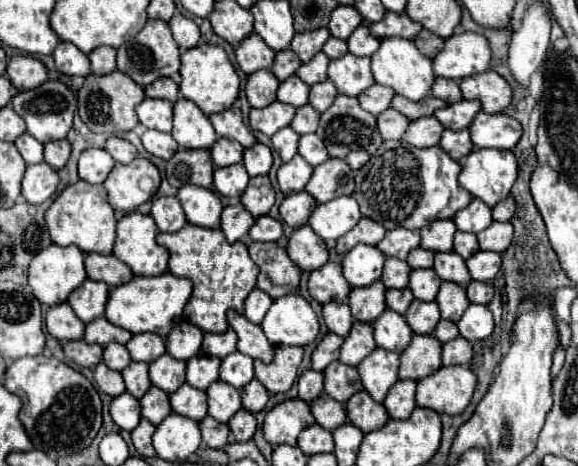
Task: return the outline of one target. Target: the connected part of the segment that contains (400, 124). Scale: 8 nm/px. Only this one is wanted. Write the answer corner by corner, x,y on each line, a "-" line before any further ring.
387,109
377,117
377,127
383,139
401,139
407,125
409,125
409,119
395,109

